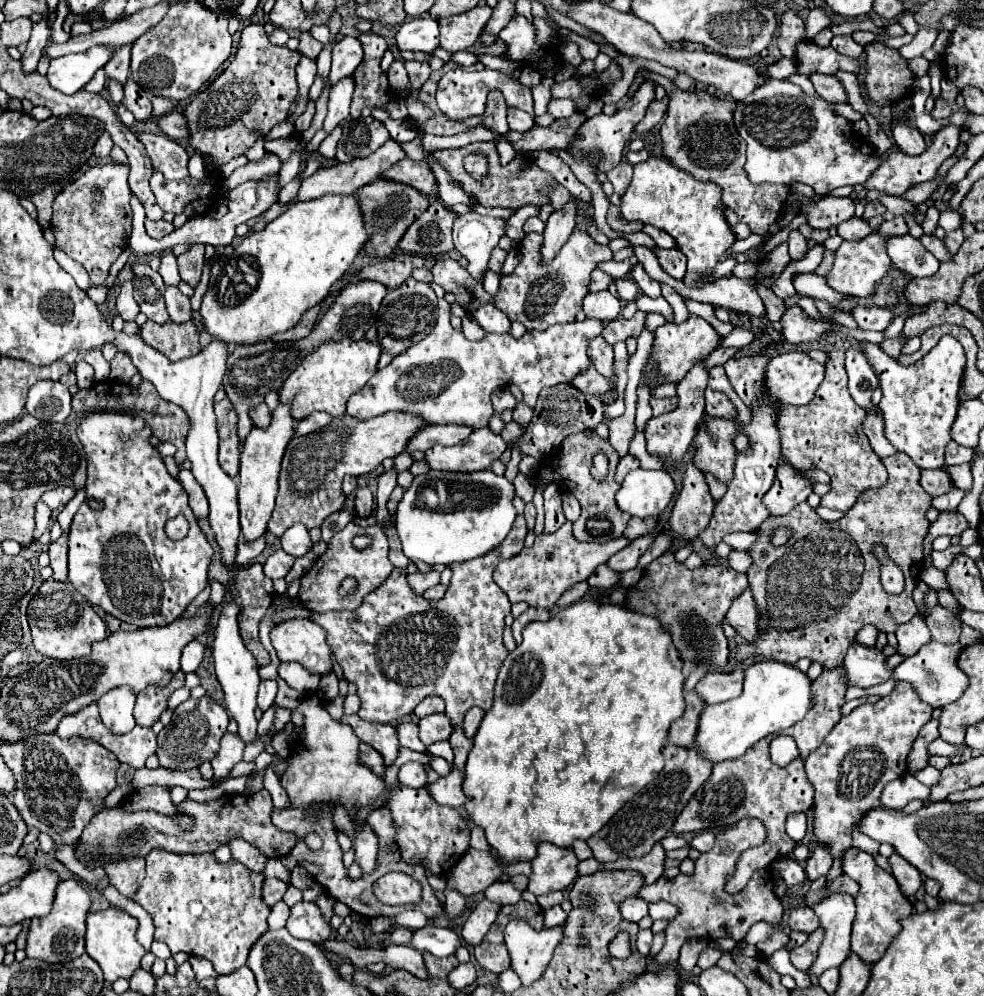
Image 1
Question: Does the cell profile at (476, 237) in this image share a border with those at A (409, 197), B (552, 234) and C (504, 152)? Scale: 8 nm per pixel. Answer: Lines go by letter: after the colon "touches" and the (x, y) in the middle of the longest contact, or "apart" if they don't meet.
A: apart
B: apart
C: apart

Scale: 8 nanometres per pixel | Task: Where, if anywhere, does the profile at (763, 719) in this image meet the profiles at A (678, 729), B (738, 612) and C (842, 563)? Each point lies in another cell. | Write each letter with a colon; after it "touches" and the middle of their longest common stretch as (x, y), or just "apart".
A: touches (697, 726)
B: apart
C: touches (776, 660)

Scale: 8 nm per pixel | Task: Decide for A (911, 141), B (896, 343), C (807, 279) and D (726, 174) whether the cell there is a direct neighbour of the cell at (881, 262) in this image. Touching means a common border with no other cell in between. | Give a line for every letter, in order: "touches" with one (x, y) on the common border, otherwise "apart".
A: apart
B: apart
C: touches (837, 290)
D: apart

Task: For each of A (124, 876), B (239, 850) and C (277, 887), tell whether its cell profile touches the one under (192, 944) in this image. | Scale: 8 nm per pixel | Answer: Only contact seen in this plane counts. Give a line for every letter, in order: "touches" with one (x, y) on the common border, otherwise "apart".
A: touches (142, 879)
B: touches (247, 866)
C: touches (262, 895)

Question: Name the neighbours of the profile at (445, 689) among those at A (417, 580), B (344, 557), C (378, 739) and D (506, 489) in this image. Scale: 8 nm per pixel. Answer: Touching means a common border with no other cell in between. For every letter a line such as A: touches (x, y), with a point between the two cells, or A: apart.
A: touches (410, 586)
B: touches (360, 603)
C: touches (373, 721)
D: touches (488, 551)

